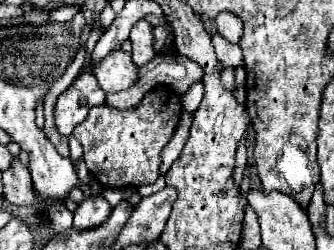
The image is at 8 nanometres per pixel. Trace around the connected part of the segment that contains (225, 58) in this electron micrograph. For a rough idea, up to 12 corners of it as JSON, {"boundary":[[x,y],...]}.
{"boundary":[[212,34],[218,60],[228,68],[242,66],[238,44]]}

